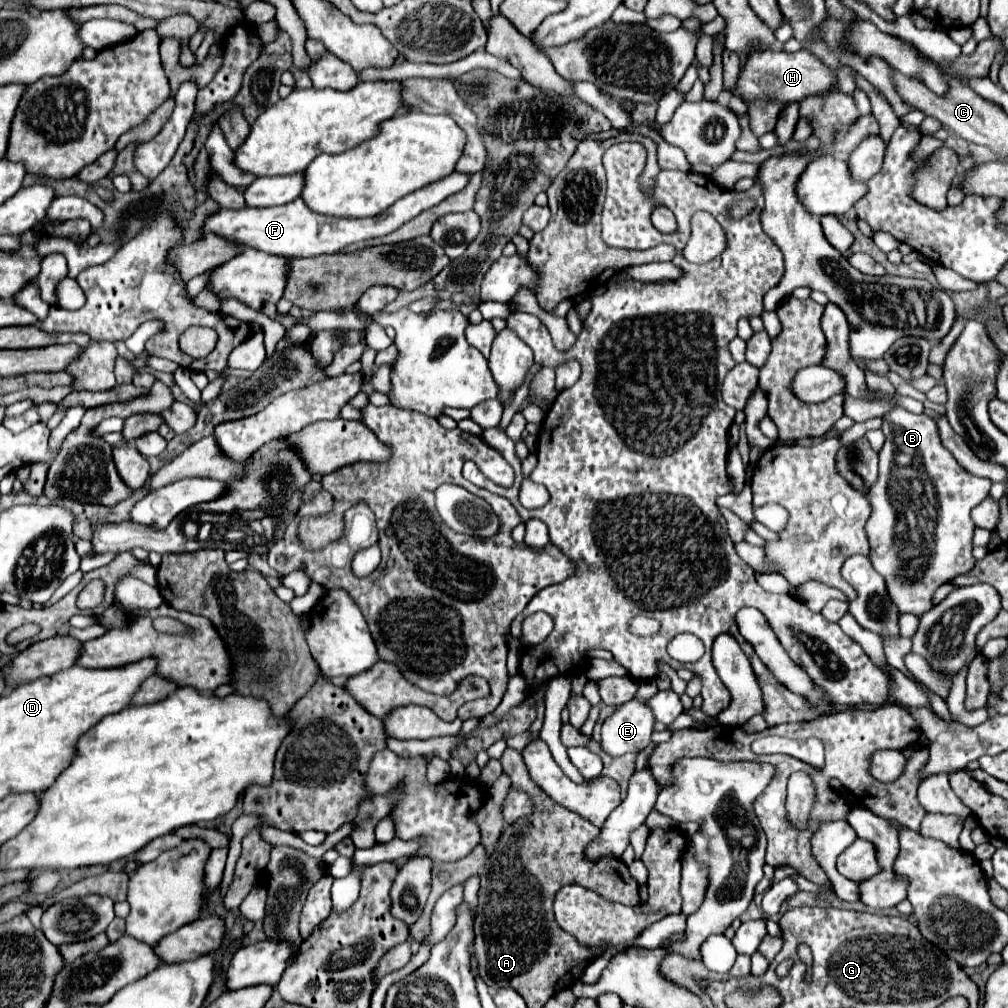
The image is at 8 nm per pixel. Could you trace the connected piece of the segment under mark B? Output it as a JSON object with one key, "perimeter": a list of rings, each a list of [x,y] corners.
{"perimeter":[[[894,408],[884,416],[882,432],[886,442],[878,452],[878,478],[868,490],[868,500],[872,504],[872,516],[866,524],[866,534],[872,546],[868,558],[878,574],[884,576],[888,596],[900,614],[910,612],[920,616],[932,608],[932,596],[938,586],[966,574],[976,564],[976,558],[972,556],[972,534],[976,526],[970,520],[970,510],[988,496],[992,482],[970,474],[956,462],[956,458],[952,458],[936,434],[936,422],[926,414]]]}

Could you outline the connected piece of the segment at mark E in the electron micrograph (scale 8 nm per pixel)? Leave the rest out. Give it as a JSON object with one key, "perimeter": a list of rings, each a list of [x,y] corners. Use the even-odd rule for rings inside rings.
{"perimeter":[[[632,698],[614,708],[602,724],[602,748],[620,756],[624,752],[642,752],[652,742],[654,714],[644,702]]]}

